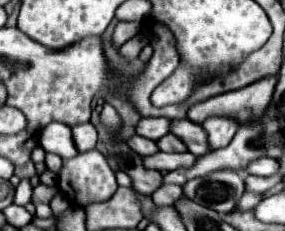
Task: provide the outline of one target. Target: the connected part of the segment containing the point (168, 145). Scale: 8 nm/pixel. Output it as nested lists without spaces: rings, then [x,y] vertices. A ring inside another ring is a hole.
[[[165,135],[163,139],[157,139],[157,147],[159,147],[159,151],[167,151],[167,153],[183,153],[183,151],[187,151],[187,147],[175,135]]]

